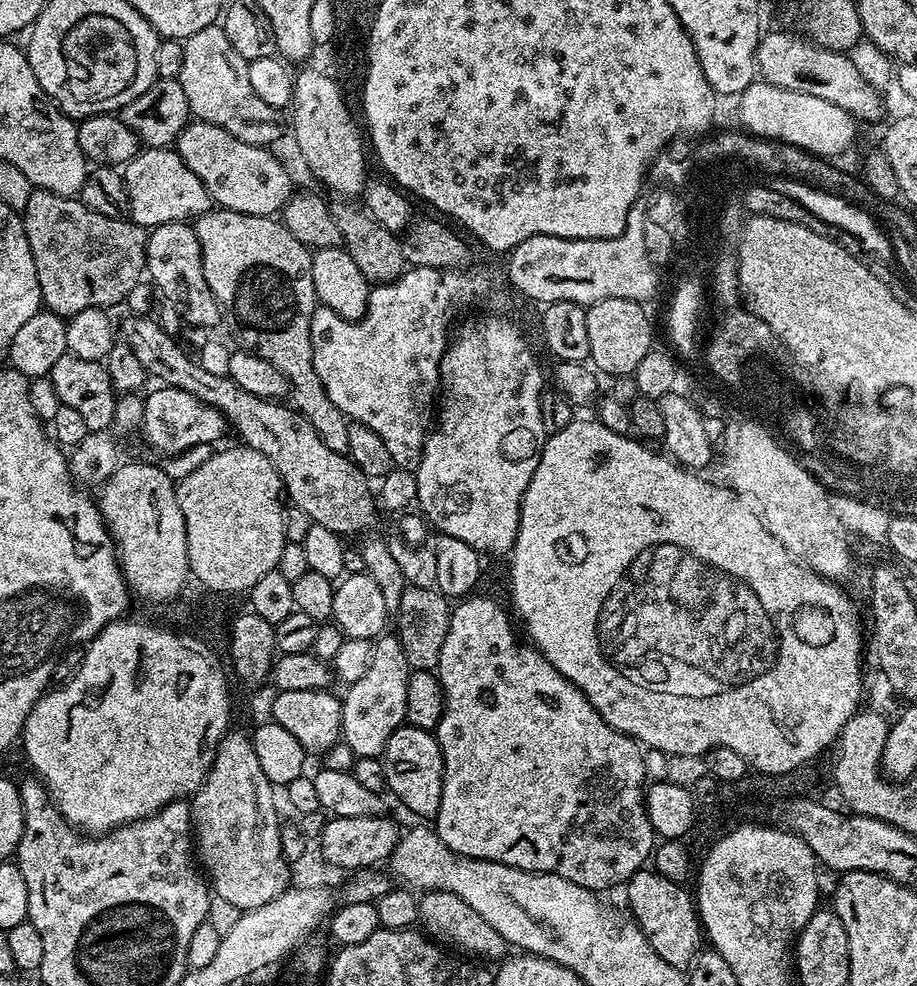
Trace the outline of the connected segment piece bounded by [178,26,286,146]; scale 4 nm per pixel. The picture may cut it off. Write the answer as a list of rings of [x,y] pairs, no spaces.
[[[213,26],[206,30],[198,30],[198,34],[183,41],[182,70],[179,82],[182,90],[186,90],[186,102],[190,102],[192,116],[204,120],[214,126],[222,126],[234,138],[242,142],[272,146],[272,143],[286,132],[286,120],[281,109],[266,106],[258,94],[250,87],[250,70],[248,61],[230,46],[230,38],[226,38],[223,27]]]

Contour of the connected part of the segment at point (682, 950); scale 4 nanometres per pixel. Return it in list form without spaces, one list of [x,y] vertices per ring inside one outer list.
[[[655,870],[635,872],[632,879],[626,885],[628,904],[632,907],[632,913],[630,913],[631,919],[640,925],[640,929],[644,931],[644,935],[648,937],[656,953],[670,966],[678,969],[683,969],[685,966],[691,964],[692,959],[695,958],[696,953],[702,947],[702,925],[698,915],[696,901],[693,893],[689,889],[687,892],[684,888],[686,887],[683,883],[676,883]]]

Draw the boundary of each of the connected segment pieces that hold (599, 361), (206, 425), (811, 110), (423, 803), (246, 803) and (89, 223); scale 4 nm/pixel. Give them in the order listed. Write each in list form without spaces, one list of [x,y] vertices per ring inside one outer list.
[[[606,298],[586,308],[586,335],[590,338],[590,364],[597,373],[605,372],[608,378],[630,376],[635,373],[638,362],[653,351],[652,324],[644,313],[645,305],[630,298]]]
[[[156,386],[152,393],[143,397],[144,420],[142,433],[157,448],[164,452],[165,457],[177,454],[187,454],[194,446],[206,444],[215,445],[214,442],[226,432],[226,419],[223,413],[212,404],[202,402],[191,396],[186,390]]]
[[[754,80],[740,93],[738,116],[745,131],[768,140],[785,141],[825,158],[836,158],[846,151],[856,136],[857,121],[832,102],[802,91],[786,90],[761,80]]]
[[[405,723],[403,728],[390,734],[390,742],[386,742],[382,759],[386,770],[387,791],[393,797],[396,795],[401,806],[409,808],[414,815],[435,817],[442,802],[444,781],[444,759],[435,735],[427,728],[415,728],[413,724]]]
[[[232,730],[222,738],[222,742],[216,748],[212,769],[208,771],[203,786],[190,800],[194,848],[198,853],[199,863],[210,881],[211,891],[226,898],[226,902],[231,902],[241,910],[266,906],[266,902],[278,898],[290,887],[290,864],[285,860],[280,845],[282,820],[276,817],[276,800],[272,797],[272,792],[274,786],[266,778],[266,774],[262,774],[262,766],[258,766],[258,754],[254,754],[251,739],[245,733],[243,736],[242,733]]]
[[[33,188],[30,194],[30,202],[22,210],[22,219],[24,222],[24,233],[30,242],[30,254],[34,254],[34,270],[38,274],[38,286],[40,287],[40,299],[43,307],[49,312],[61,318],[67,318],[78,314],[87,308],[111,309],[111,304],[123,305],[127,301],[130,290],[134,290],[136,284],[141,283],[142,277],[146,272],[146,246],[148,245],[148,232],[138,224],[133,224],[131,219],[115,220],[106,218],[106,214],[94,214],[94,210],[87,208],[79,198],[69,198],[59,196],[45,188]]]

